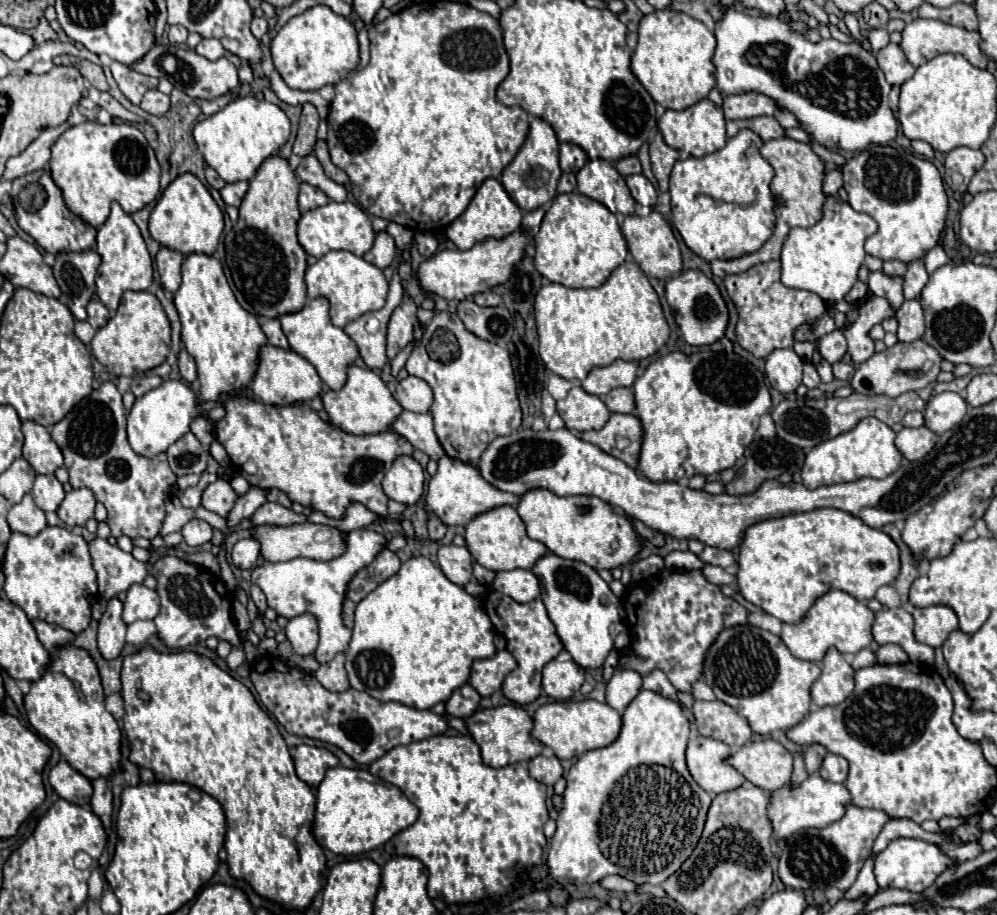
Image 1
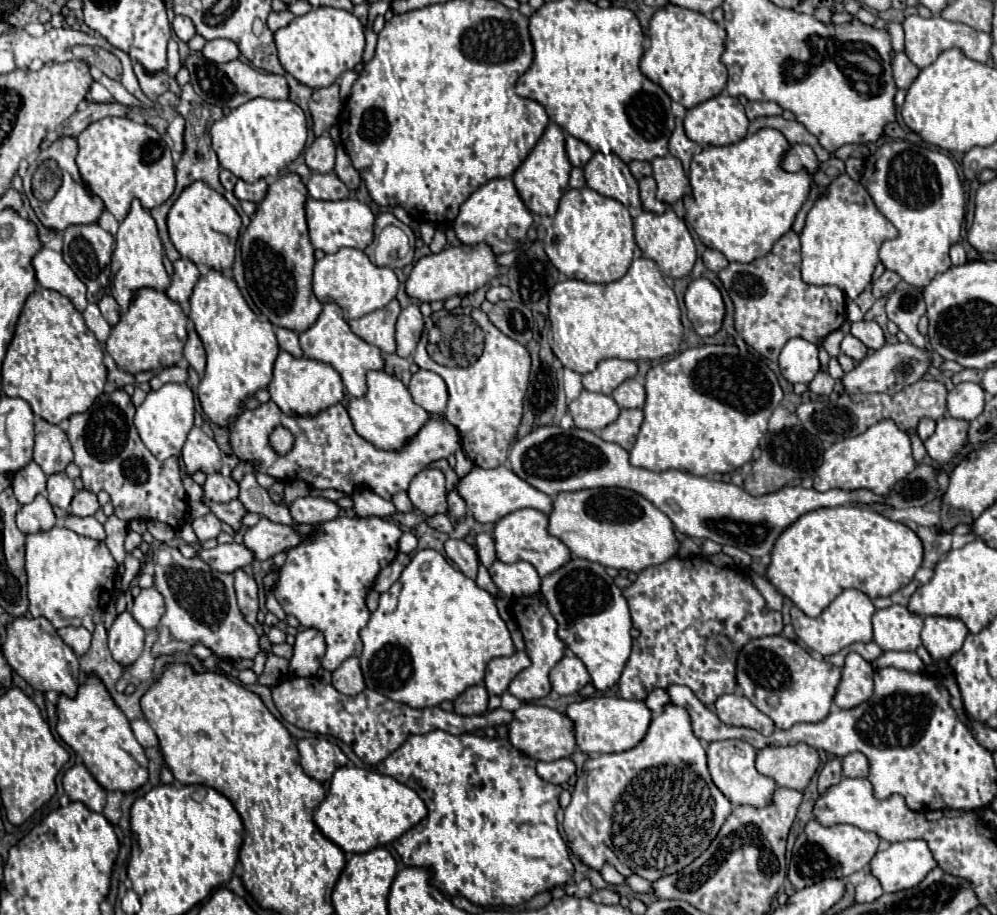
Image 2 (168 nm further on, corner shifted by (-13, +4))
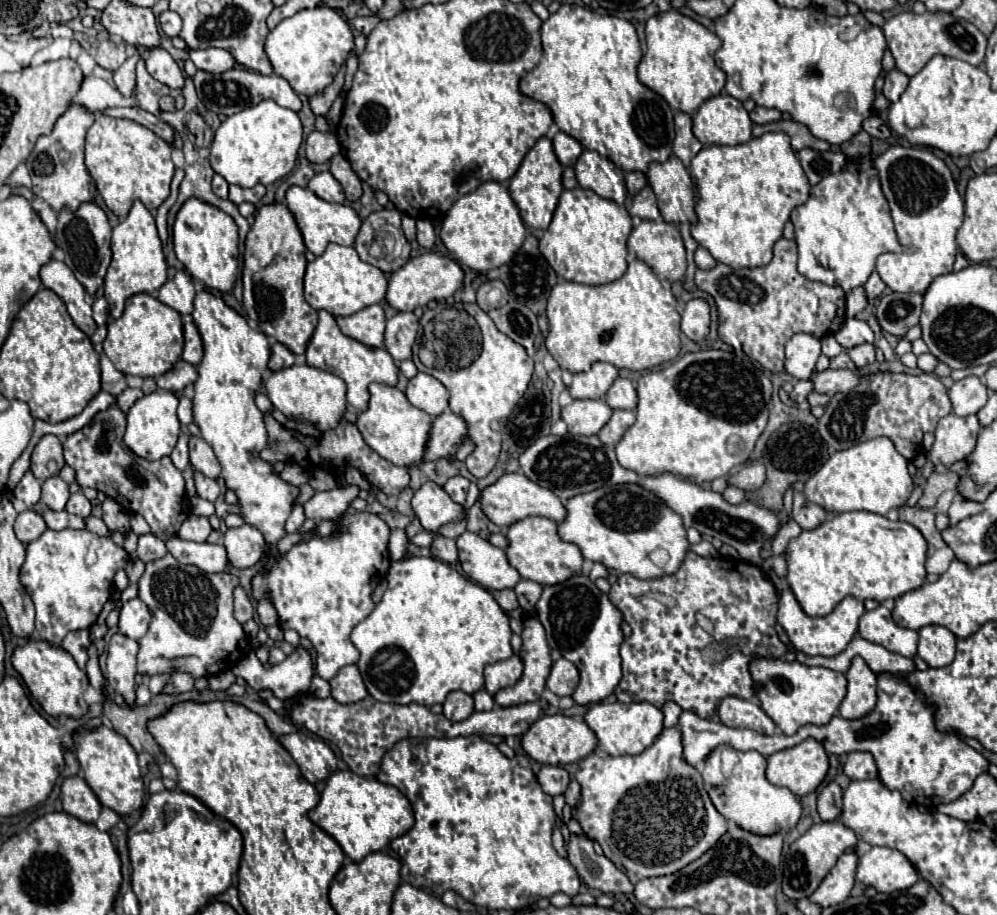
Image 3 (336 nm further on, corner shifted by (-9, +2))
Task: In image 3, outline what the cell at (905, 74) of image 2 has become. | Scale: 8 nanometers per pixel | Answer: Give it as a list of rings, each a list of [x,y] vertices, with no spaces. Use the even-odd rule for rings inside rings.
[[[893,69],[893,71],[889,71],[887,77],[885,77],[883,95],[885,95],[891,103],[895,103],[895,101],[901,97],[901,93],[905,91],[907,83],[909,83],[909,77],[907,77],[905,73],[901,73],[899,69]]]

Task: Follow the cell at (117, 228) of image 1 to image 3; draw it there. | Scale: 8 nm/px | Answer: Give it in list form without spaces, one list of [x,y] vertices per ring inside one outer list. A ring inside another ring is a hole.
[[[135,201],[129,215],[113,229],[111,237],[113,259],[105,275],[105,299],[111,307],[111,317],[119,319],[125,301],[135,293],[155,293],[167,281],[167,263],[157,235],[155,219],[141,201]]]

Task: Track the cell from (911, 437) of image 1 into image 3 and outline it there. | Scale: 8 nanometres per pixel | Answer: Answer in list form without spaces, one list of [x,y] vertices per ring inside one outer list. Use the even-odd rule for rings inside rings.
[[[949,413],[943,417],[935,429],[935,443],[927,453],[927,459],[933,465],[949,467],[961,459],[965,459],[977,441],[981,425],[975,415],[957,417]]]

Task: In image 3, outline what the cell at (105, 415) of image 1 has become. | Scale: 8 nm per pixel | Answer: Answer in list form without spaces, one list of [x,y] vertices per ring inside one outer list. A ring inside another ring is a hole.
[[[117,405],[99,411],[89,425],[79,429],[77,433],[67,435],[67,439],[63,441],[65,461],[77,473],[77,483],[81,489],[93,487],[97,491],[103,491],[125,511],[143,515],[151,525],[153,535],[161,539],[171,537],[191,513],[183,475],[173,467],[169,457],[149,463],[147,459],[141,459],[131,449],[127,449],[123,443],[125,425],[125,413]]]

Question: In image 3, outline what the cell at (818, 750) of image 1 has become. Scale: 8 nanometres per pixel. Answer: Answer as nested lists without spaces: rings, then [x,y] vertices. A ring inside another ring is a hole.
[[[831,781],[817,795],[817,811],[823,821],[833,821],[841,813],[841,787]]]

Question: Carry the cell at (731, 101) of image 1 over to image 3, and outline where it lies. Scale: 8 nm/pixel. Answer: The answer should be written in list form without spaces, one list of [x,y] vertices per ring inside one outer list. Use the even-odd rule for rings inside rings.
[[[755,107],[749,113],[753,123],[771,123],[771,121],[779,121],[781,113],[777,109],[767,109],[767,107]]]

